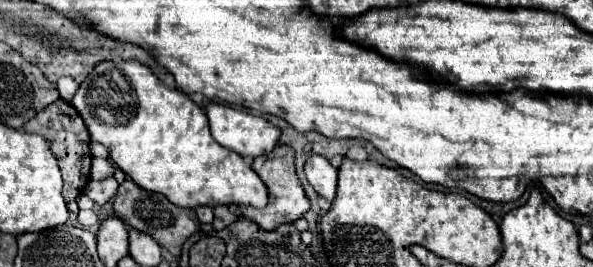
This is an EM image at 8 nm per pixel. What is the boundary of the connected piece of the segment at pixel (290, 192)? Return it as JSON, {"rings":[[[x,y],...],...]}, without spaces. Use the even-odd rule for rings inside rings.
{"rings":[[[280,145],[280,147],[274,147],[274,151],[270,155],[262,155],[262,157],[256,157],[254,163],[252,163],[252,169],[258,173],[258,177],[264,181],[264,185],[268,187],[268,205],[264,209],[252,209],[252,207],[242,207],[240,209],[240,215],[246,217],[246,219],[252,219],[254,223],[258,223],[262,229],[266,231],[272,231],[274,227],[282,225],[282,223],[292,223],[296,219],[300,219],[308,209],[310,209],[310,201],[302,189],[302,183],[300,179],[296,177],[296,171],[294,171],[294,151],[286,145]]]}

